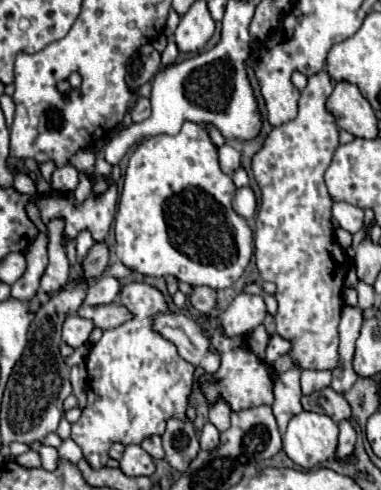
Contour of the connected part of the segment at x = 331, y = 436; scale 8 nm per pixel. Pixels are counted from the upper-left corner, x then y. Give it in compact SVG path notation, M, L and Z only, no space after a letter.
M302 411L296 415L282 437L284 453L300 467L312 469L336 457L338 425L328 415Z

